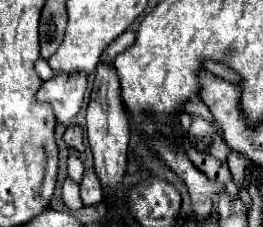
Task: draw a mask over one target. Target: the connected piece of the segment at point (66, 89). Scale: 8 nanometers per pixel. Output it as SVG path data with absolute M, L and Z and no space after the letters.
M57 72L51 80L43 82L37 92L39 102L51 102L57 114L57 124L67 124L81 108L83 96L87 90L87 74L85 72Z

